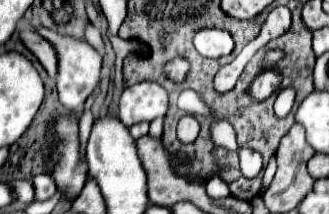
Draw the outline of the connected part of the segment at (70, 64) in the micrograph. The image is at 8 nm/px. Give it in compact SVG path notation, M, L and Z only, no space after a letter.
M36 28L36 34L40 34L44 40L52 44L58 58L58 76L56 76L56 88L58 96L64 108L70 112L82 112L84 100L98 88L100 84L100 68L102 68L102 54L94 50L86 40L78 40L72 36L58 34L48 28Z

